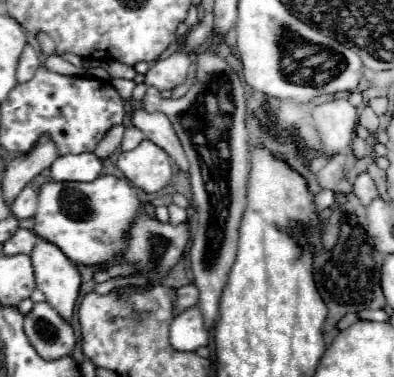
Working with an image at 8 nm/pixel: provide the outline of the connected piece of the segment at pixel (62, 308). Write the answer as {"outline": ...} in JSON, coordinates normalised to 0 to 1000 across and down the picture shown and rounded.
{"outline":[[[102,634],[76,682],[91,729],[91,761],[117,782],[117,798],[168,851],[178,851],[203,767],[203,724],[193,703],[117,634]]]}

